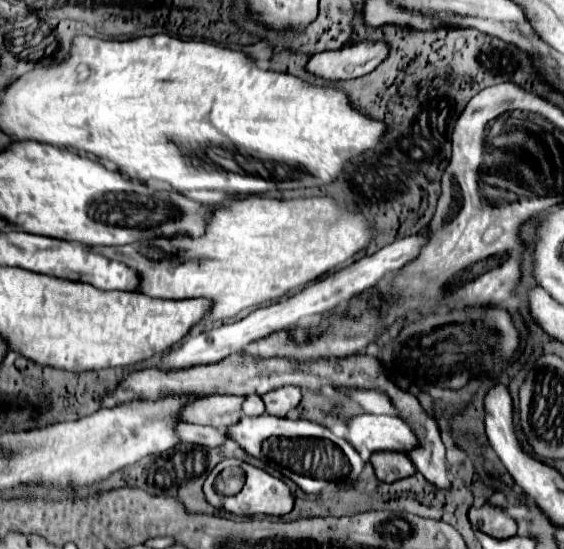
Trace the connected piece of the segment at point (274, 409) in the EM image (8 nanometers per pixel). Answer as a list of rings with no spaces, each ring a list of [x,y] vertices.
[[[282,386],[262,396],[268,414],[272,416],[286,416],[292,408],[296,408],[302,400],[302,390],[298,386]]]

